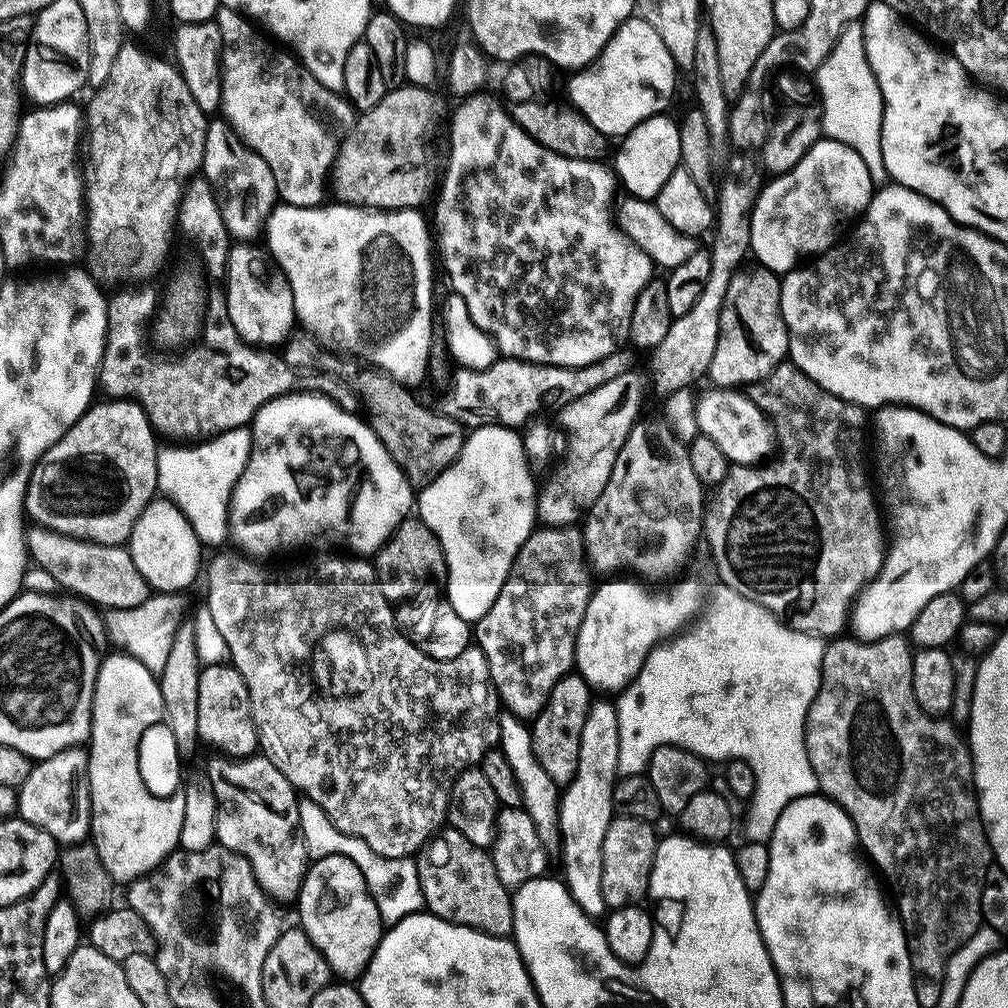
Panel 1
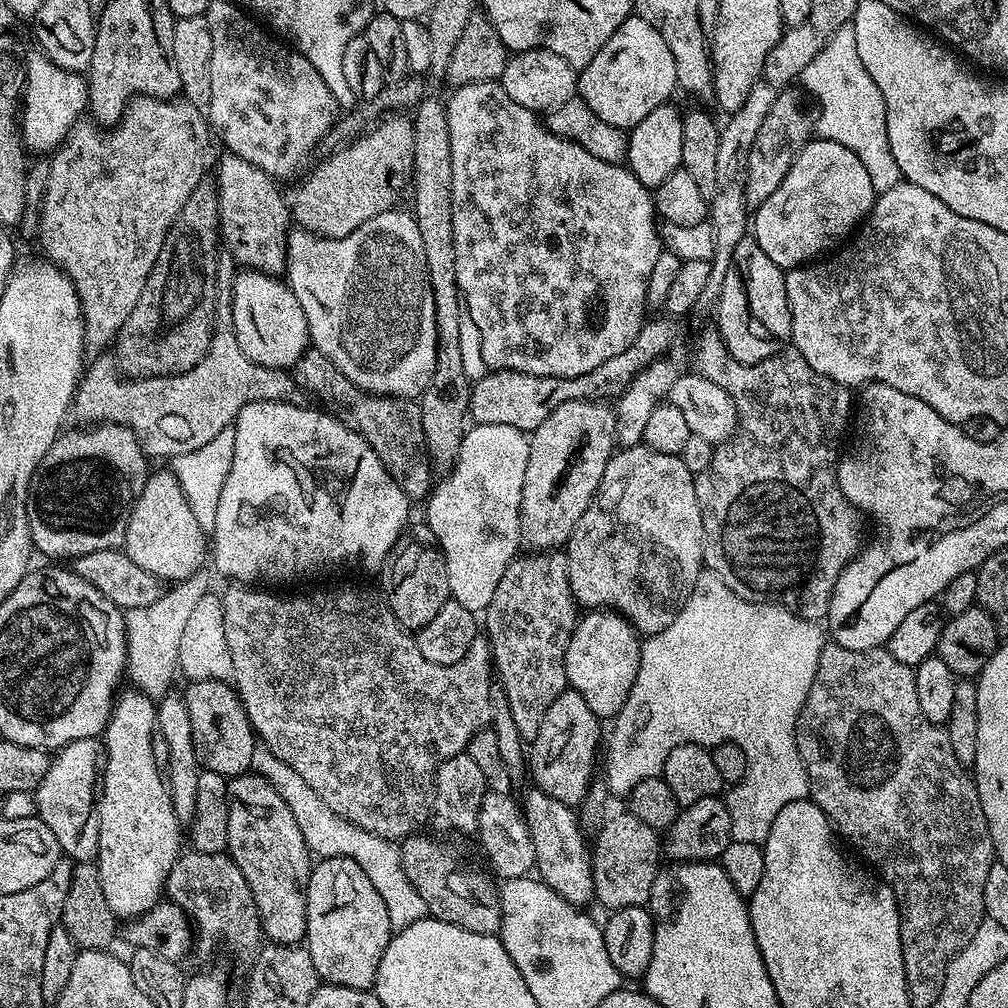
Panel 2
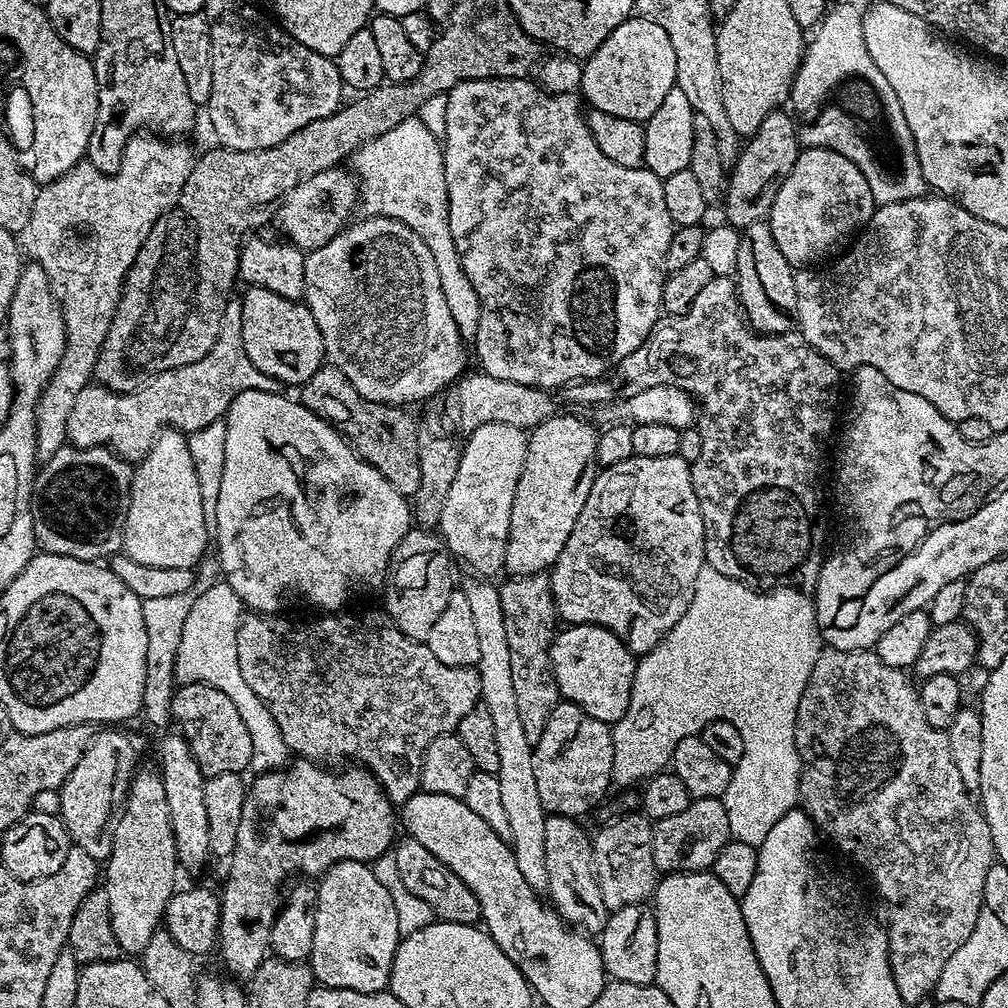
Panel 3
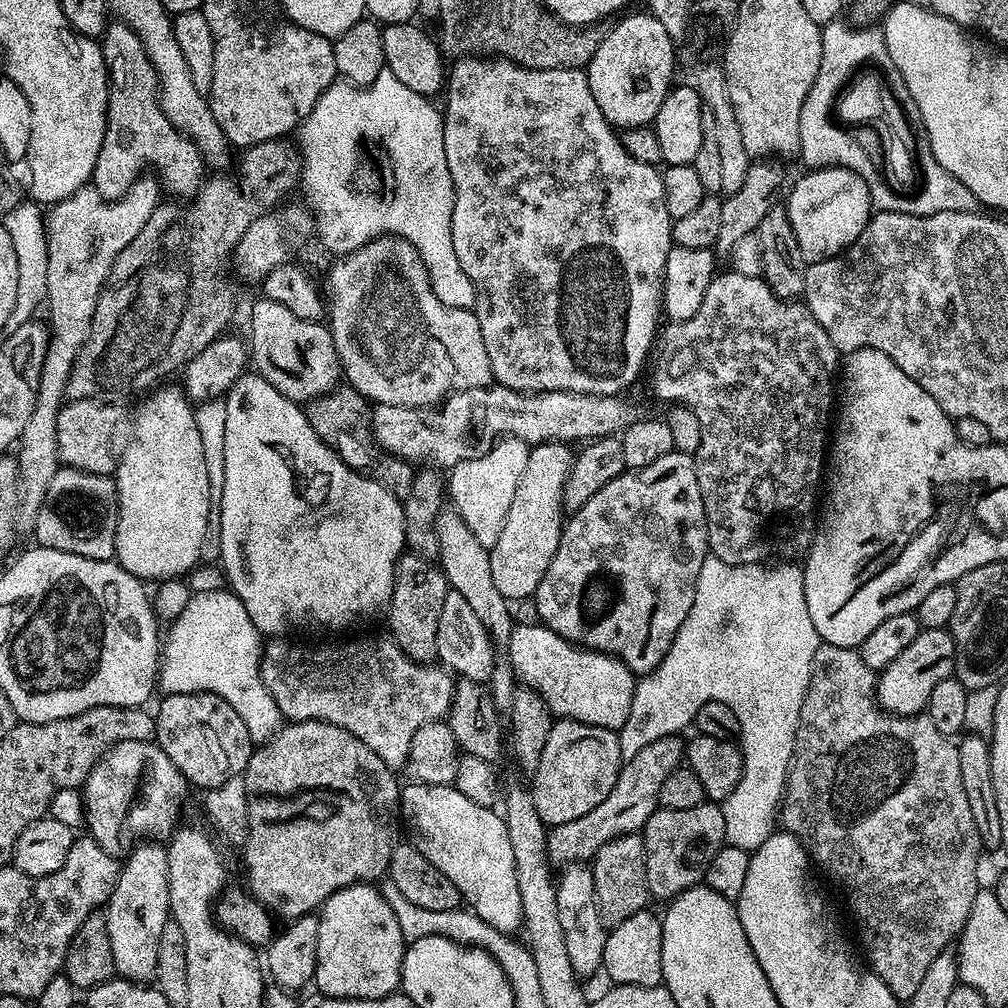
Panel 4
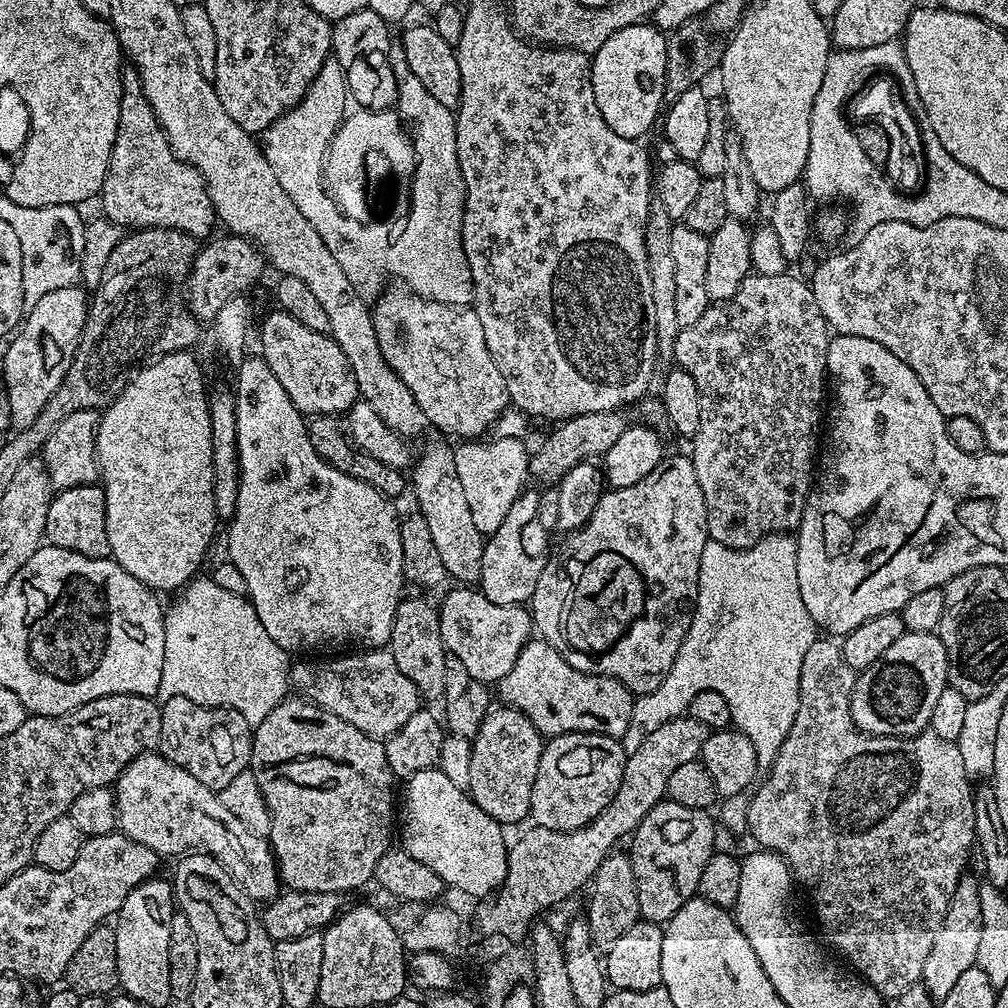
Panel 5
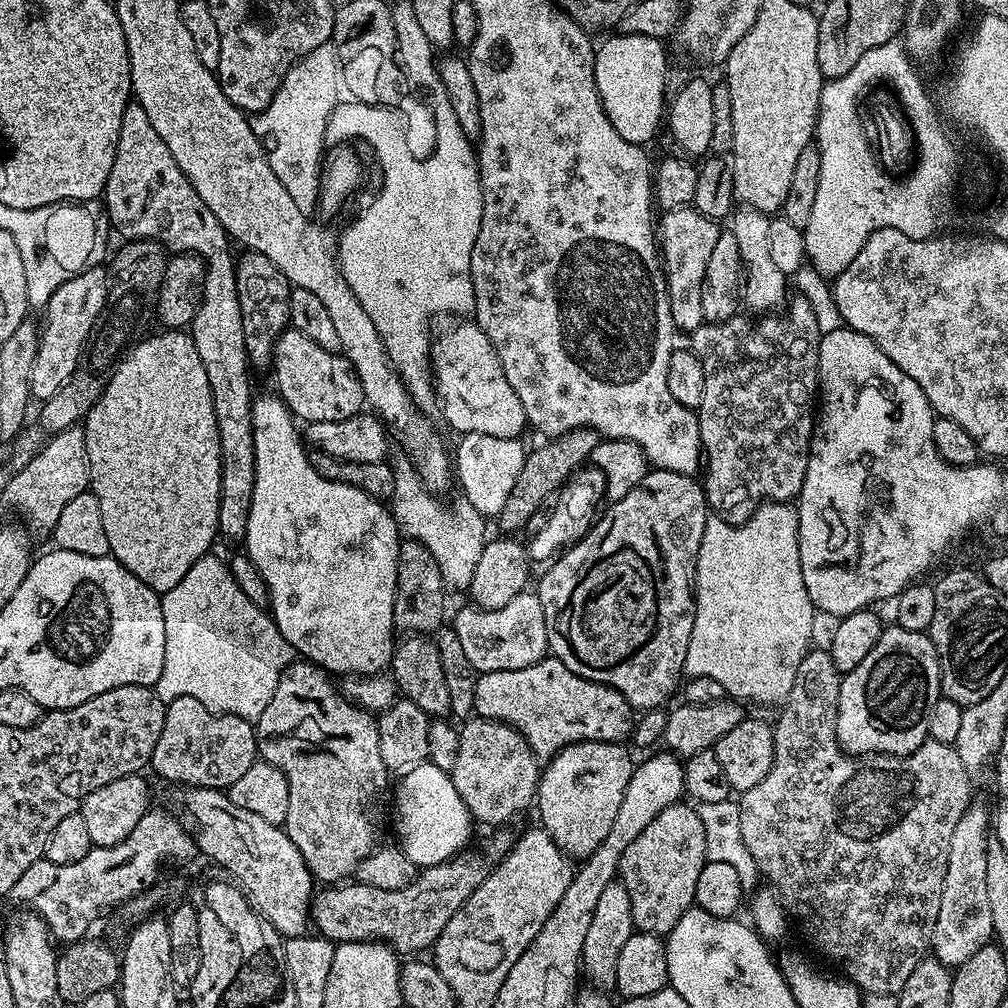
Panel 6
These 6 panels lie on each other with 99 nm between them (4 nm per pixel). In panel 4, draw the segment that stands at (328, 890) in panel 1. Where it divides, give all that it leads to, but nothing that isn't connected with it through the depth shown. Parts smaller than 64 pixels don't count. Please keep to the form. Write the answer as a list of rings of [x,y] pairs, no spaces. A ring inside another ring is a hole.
[[[368,882],[339,888],[319,909],[320,929],[318,930],[318,958],[314,984],[323,995],[343,1000],[377,1000],[393,995],[401,987],[400,971],[404,965],[406,941],[390,910],[388,900],[379,887]]]

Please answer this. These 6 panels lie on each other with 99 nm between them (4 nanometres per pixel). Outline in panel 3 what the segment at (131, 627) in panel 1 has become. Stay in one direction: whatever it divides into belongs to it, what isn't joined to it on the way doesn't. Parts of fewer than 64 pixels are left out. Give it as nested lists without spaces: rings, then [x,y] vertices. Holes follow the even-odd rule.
[[[206,554],[198,562],[198,569],[194,586],[183,594],[174,594],[173,597],[152,598],[142,602],[143,621],[146,623],[147,636],[147,668],[146,682],[143,686],[142,716],[152,725],[160,728],[168,726],[171,719],[172,696],[176,689],[175,669],[177,648],[181,641],[182,627],[190,612],[190,607],[206,590],[221,581],[223,572],[219,555]]]

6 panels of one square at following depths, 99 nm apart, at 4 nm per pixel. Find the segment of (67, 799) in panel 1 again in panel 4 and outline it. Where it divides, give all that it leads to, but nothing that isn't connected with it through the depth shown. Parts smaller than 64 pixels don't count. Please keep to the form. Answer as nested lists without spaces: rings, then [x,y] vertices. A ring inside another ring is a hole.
[[[131,740],[115,744],[90,770],[82,785],[86,828],[102,850],[116,854],[124,844],[124,831],[132,828],[136,838],[168,838],[176,831],[180,816],[180,795],[186,781],[166,758],[160,745],[147,740]],[[128,780],[144,780],[136,801],[132,800],[132,784]]]

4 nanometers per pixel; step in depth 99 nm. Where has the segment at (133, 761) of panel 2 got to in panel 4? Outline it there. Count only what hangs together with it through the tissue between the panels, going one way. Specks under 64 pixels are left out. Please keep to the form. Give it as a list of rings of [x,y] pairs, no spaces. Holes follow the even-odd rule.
[[[140,842],[136,849],[123,861],[120,877],[112,897],[106,905],[110,950],[114,950],[114,966],[123,979],[133,982],[148,982],[155,977],[156,968],[160,965],[158,946],[162,930],[170,922],[168,911],[168,849],[160,842]]]

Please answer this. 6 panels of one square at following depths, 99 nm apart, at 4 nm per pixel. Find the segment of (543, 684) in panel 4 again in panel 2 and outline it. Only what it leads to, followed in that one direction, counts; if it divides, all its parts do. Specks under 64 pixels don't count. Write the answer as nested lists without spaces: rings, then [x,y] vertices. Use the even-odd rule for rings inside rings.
[[[592,610],[579,617],[564,655],[566,678],[568,687],[586,698],[586,706],[598,718],[615,718],[622,710],[638,674],[641,643],[636,629],[619,612]]]

